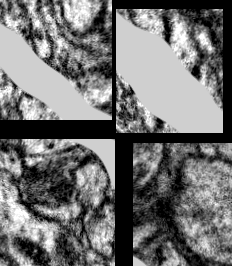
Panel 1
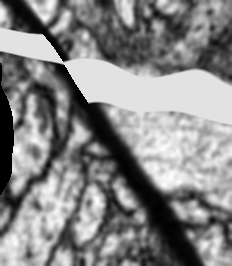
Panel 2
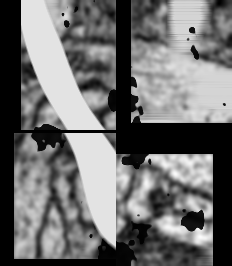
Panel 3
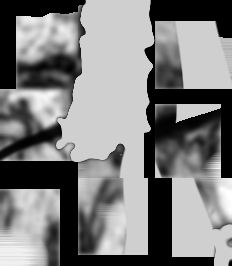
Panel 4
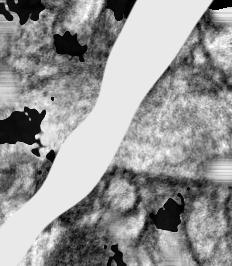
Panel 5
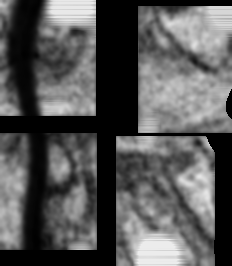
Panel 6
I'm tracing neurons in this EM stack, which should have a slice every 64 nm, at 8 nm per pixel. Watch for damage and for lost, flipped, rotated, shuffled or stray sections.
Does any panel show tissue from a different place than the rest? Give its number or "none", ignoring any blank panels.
4

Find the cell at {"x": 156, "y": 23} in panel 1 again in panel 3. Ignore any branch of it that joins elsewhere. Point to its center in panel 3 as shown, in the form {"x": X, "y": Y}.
{"x": 53, "y": 242}

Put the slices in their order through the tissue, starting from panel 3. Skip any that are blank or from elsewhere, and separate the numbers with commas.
3, 2, 5, 6, 1

